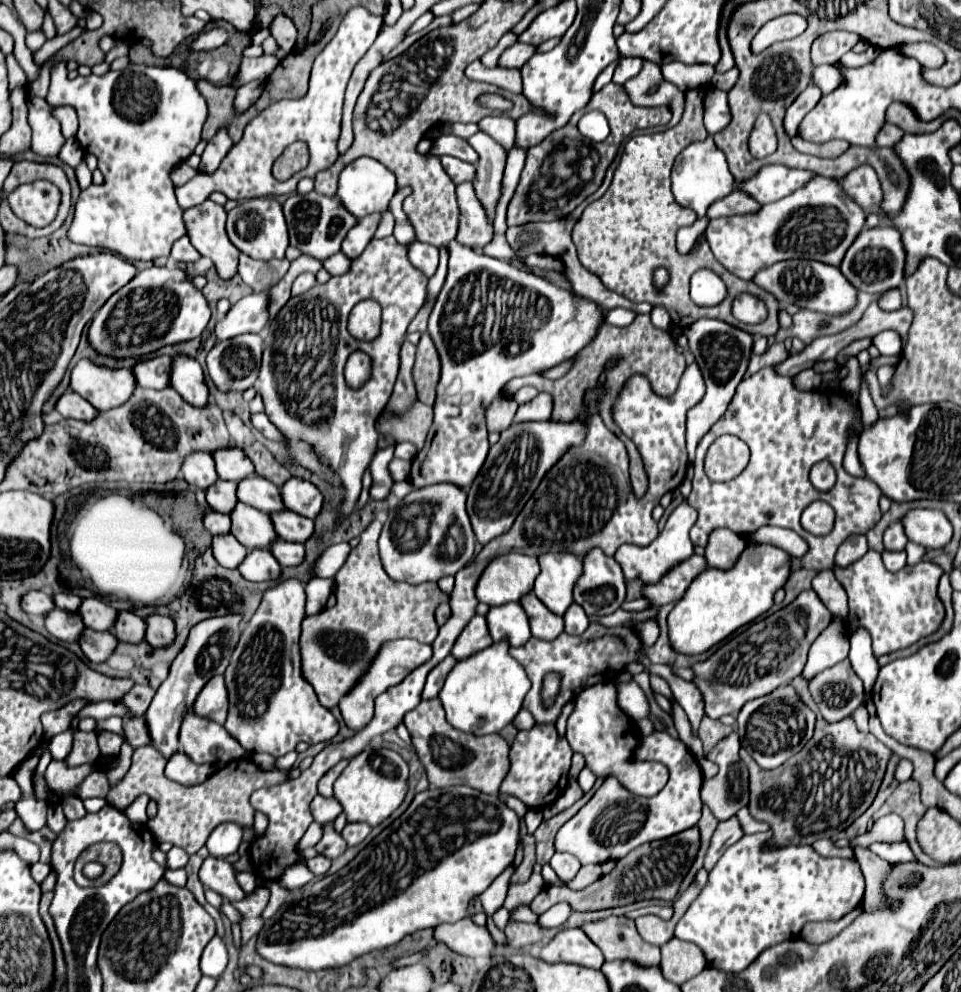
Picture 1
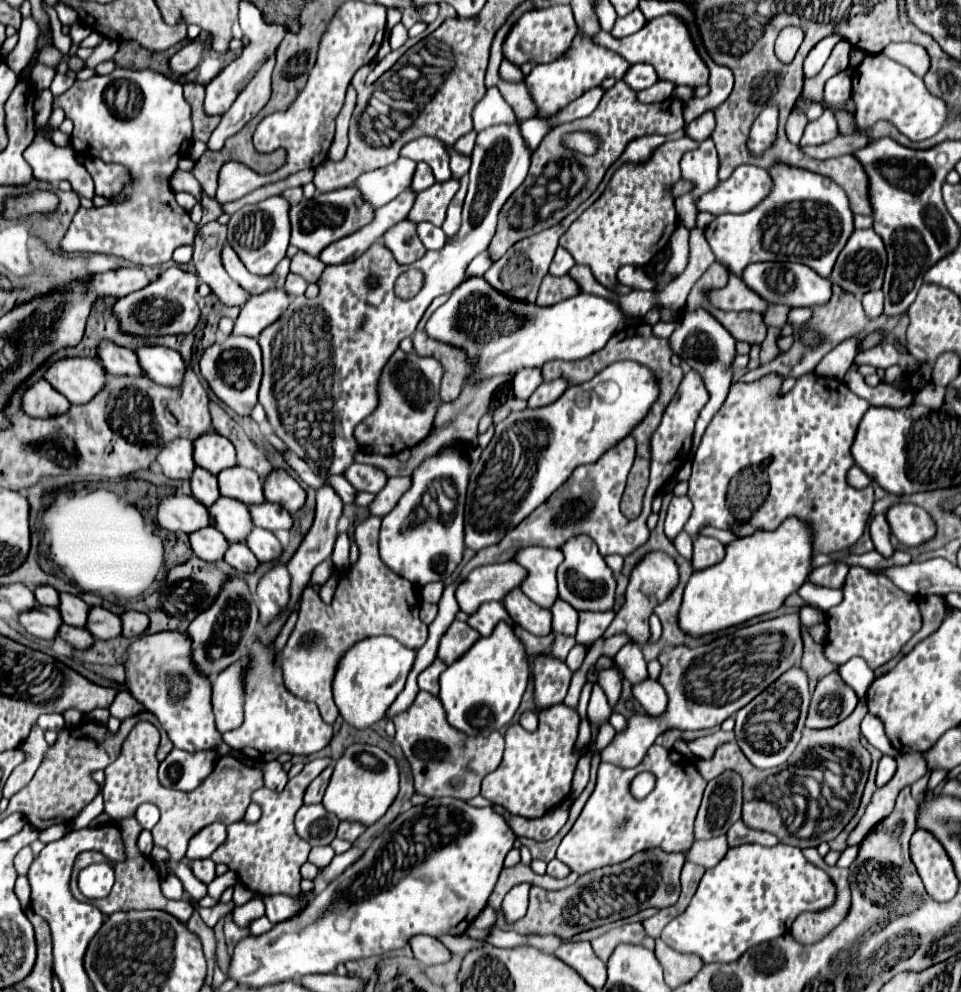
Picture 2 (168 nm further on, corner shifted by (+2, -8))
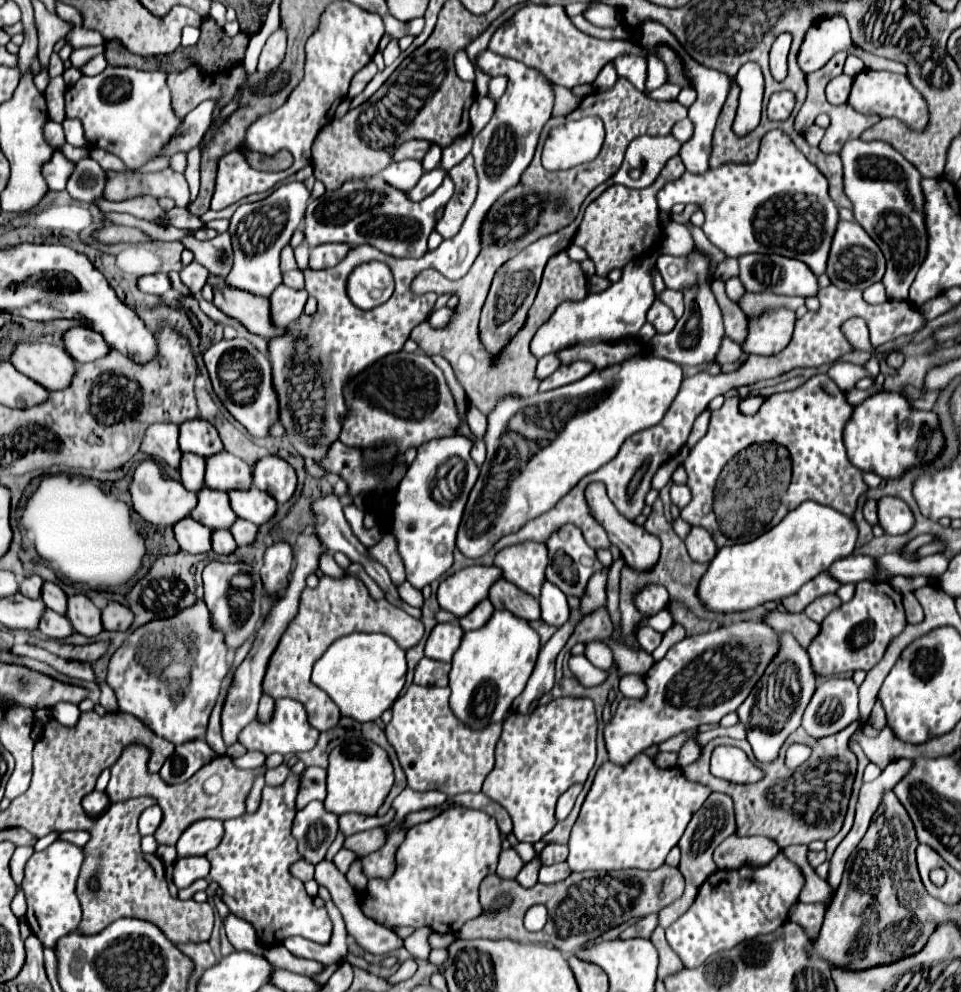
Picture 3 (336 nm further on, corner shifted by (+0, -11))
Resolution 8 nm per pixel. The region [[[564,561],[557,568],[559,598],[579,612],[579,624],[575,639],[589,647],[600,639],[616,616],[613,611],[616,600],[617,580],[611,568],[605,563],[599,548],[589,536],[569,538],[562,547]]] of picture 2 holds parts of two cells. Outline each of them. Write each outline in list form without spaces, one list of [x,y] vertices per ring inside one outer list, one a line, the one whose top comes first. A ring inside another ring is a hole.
[[[577,536],[569,538],[560,550],[564,561],[557,568],[559,598],[569,603],[578,612],[613,610],[616,600],[616,576],[600,555],[595,542],[589,536]]]
[[[613,610],[602,612],[579,612],[579,624],[575,635],[577,643],[583,643],[587,647],[591,646],[593,642],[601,638],[615,616],[616,612]]]

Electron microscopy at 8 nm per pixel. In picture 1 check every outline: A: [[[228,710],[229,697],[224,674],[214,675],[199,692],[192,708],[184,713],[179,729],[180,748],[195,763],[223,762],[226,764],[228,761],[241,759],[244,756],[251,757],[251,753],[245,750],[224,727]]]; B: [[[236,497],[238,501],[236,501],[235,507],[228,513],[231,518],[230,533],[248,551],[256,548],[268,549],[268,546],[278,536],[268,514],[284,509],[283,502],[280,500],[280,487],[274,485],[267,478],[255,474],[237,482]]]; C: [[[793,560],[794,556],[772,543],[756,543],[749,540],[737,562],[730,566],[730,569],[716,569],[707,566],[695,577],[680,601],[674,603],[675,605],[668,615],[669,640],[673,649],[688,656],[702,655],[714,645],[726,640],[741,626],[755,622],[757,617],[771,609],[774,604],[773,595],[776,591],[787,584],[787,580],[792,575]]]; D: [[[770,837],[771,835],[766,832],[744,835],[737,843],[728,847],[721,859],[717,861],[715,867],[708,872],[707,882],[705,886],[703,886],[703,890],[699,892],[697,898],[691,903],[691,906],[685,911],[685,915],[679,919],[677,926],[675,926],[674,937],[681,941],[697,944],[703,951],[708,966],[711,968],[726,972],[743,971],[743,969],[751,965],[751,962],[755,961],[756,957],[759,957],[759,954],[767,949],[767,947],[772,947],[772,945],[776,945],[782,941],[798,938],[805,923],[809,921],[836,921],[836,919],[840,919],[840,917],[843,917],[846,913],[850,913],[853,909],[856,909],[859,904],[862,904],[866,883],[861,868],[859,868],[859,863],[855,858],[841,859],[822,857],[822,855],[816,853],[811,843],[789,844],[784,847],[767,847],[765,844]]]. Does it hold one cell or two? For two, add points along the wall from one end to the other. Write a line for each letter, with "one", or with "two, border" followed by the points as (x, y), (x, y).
A: two, border (191, 709), (200, 716), (210, 717), (223, 725)
B: two, border (238, 501), (250, 504), (267, 514)
C: one
D: one

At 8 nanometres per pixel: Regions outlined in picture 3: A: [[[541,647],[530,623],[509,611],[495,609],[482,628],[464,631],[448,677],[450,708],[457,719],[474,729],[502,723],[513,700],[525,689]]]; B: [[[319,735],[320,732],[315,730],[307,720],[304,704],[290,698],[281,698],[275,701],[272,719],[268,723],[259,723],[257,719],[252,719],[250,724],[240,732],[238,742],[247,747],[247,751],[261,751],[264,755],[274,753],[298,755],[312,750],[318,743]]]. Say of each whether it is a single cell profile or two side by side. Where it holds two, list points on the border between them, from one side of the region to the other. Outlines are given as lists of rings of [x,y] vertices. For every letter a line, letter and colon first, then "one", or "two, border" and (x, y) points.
A: one
B: one

